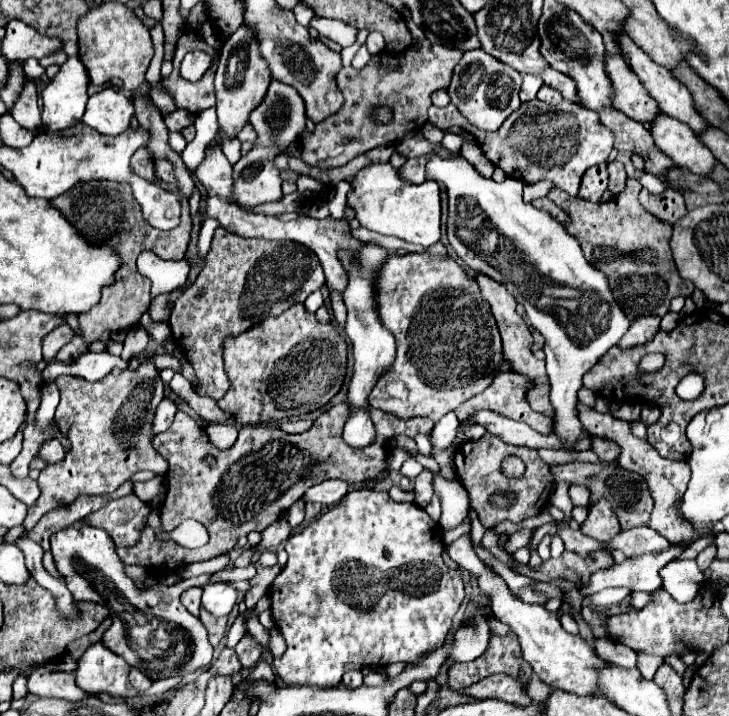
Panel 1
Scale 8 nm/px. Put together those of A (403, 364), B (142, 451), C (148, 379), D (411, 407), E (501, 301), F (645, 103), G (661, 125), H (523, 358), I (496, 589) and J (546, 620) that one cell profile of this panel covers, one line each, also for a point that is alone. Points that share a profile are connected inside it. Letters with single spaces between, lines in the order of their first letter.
A D
B C
E H
F
G
I J

